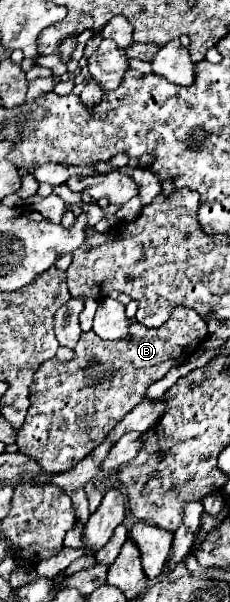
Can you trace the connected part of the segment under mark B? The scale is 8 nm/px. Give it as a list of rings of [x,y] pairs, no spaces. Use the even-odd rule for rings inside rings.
[[[182,305],[174,307],[172,317],[158,329],[148,329],[142,323],[132,323],[130,329],[132,329],[130,335],[118,341],[104,341],[94,331],[82,333],[78,345],[74,347],[74,357],[70,361],[48,359],[42,367],[38,367],[34,383],[30,387],[30,409],[26,421],[16,431],[16,445],[20,453],[36,459],[46,473],[70,471],[72,463],[78,463],[94,447],[98,447],[106,439],[106,435],[114,429],[114,425],[120,423],[144,399],[146,389],[154,381],[160,381],[170,371],[172,365],[180,365],[192,353],[196,353],[198,345],[208,335],[208,325],[204,323],[204,319],[200,319],[196,311],[186,309]],[[86,377],[106,377],[106,379],[102,379],[96,385],[90,385]]]

